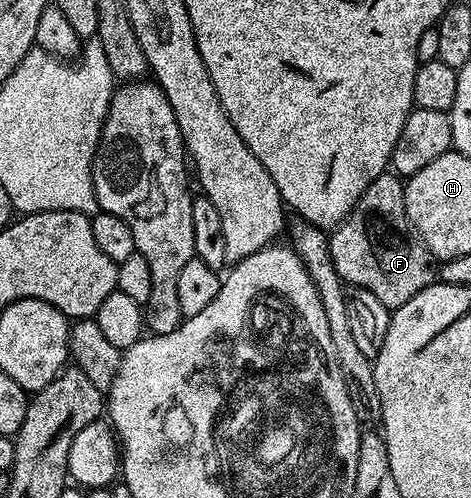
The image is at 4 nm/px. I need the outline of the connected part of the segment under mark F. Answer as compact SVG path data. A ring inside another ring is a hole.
M394 172L381 174L361 195L361 199L353 207L353 211L330 234L333 267L337 267L337 275L348 286L364 289L377 299L381 299L388 311L400 309L413 295L425 291L425 287L436 284L437 259L425 247L415 228L409 223L409 215L405 211L404 182Z

